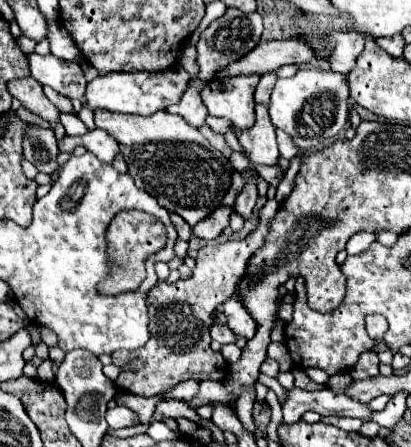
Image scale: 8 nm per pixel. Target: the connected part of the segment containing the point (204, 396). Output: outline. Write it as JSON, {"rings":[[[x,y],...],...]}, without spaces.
{"rings":[[[205,380],[201,382],[201,390],[199,390],[199,396],[195,396],[189,404],[193,408],[199,408],[203,406],[203,402],[229,402],[229,394],[225,390],[225,386],[221,382],[213,382],[213,380]]]}

